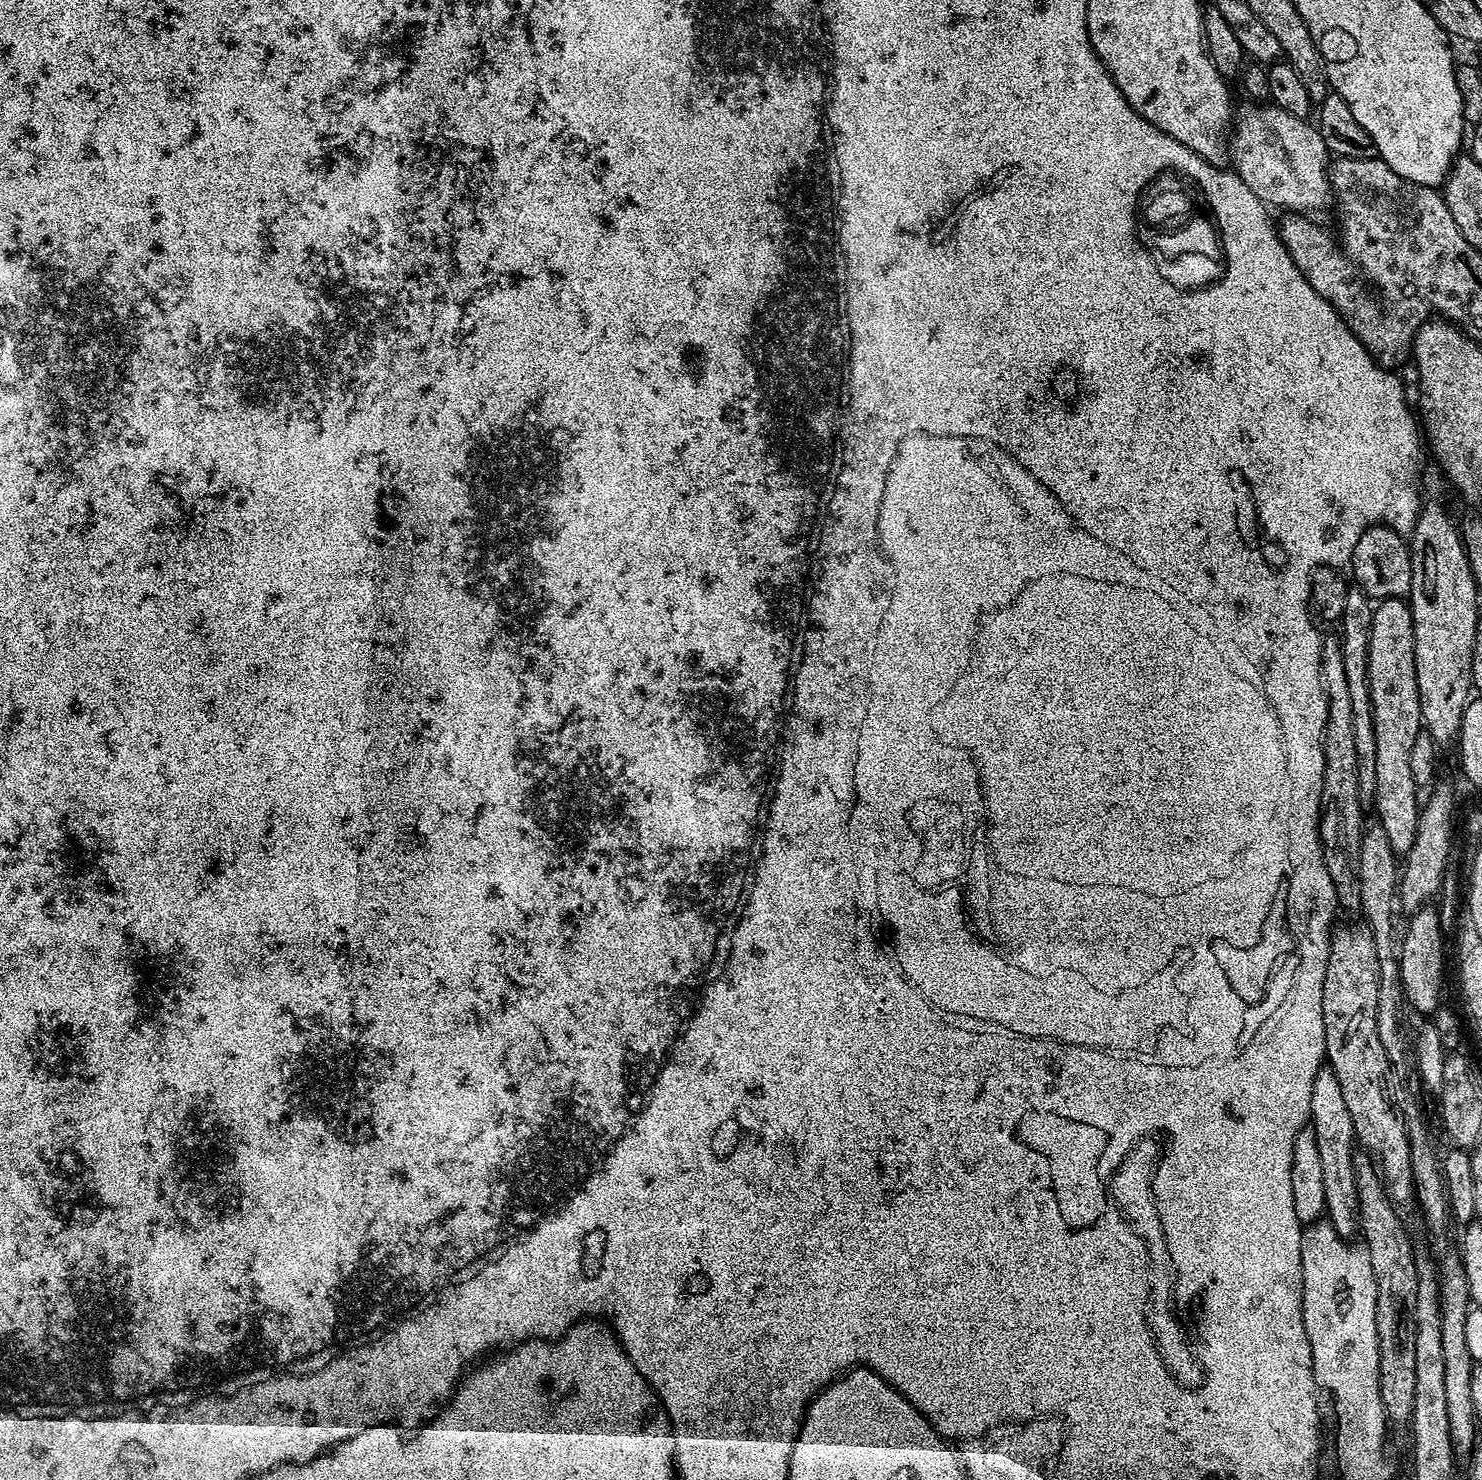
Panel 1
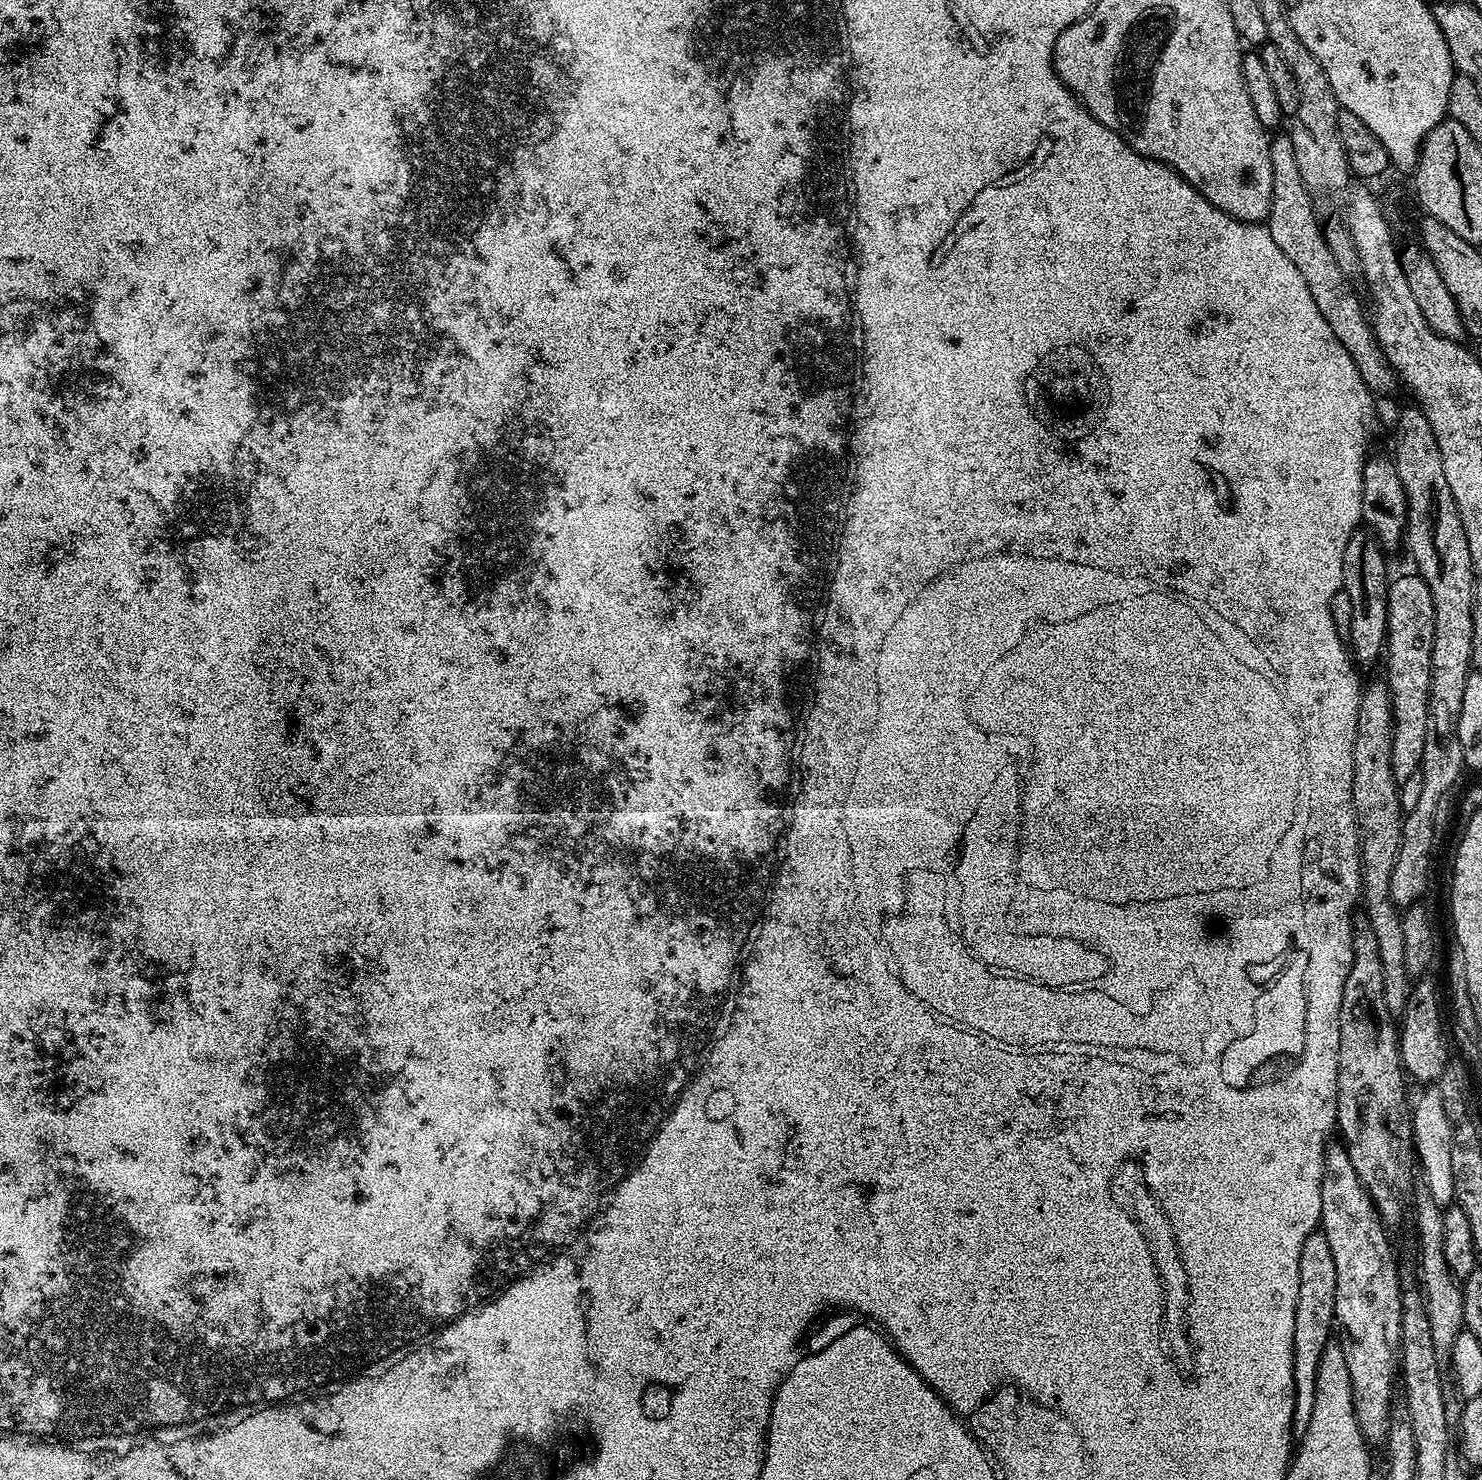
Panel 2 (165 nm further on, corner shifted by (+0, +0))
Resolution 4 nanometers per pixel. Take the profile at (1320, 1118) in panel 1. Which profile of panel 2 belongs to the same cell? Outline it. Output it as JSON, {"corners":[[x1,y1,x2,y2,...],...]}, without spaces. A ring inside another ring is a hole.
{"corners":[[1340,1142,1329,1143,1324,1149,1319,1227,1326,1234,1326,1242,1330,1242,1334,1270,1338,1270,1335,1323,1338,1325,1338,1343,1346,1358,1346,1370,1350,1370,1358,1426,1369,1445,1383,1445,1388,1439,1394,1407,1392,1391,1398,1388,1402,1275,1396,1269,1396,1256,1384,1233,1386,1225,1366,1186,1362,1186,1350,1162,1350,1154]]}

